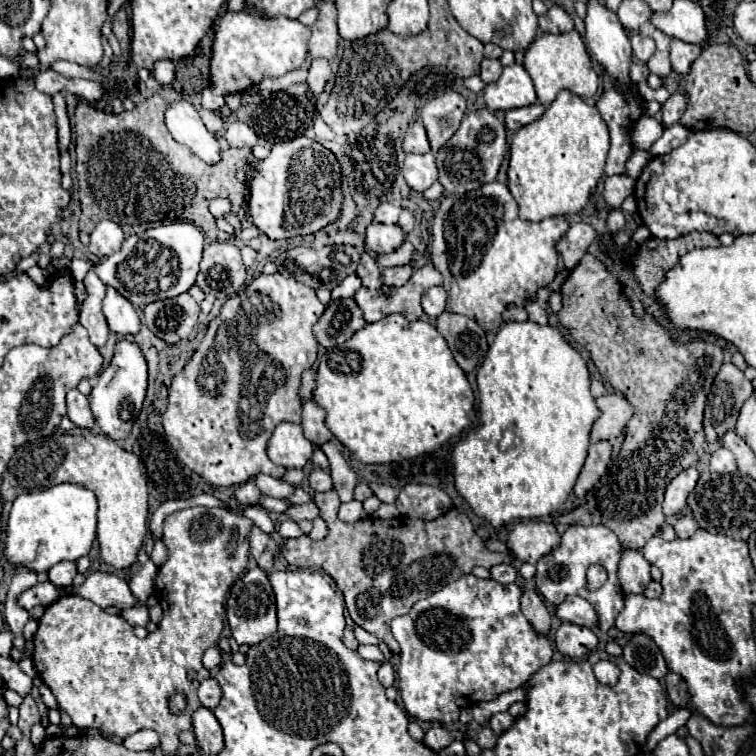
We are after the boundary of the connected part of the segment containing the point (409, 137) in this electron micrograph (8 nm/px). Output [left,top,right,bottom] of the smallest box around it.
[403,120,429,154]

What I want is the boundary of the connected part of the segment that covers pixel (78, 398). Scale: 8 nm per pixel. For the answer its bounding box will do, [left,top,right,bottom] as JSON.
[67,388,95,428]

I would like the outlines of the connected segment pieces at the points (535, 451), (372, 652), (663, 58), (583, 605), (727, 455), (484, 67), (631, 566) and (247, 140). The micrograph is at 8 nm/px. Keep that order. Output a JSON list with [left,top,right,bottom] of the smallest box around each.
[[453,320,601,528],[357,644,383,662],[647,30,671,78],[555,596,599,628],[711,446,737,474],[481,60,503,84],[619,550,651,594],[225,120,257,148]]

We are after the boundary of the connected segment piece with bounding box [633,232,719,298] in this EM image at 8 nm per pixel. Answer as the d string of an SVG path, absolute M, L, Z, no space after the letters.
M709 232L687 234L675 240L649 238L639 246L637 256L633 258L633 274L639 280L645 294L653 298L655 286L663 280L665 272L679 262L679 258L689 252L693 246L717 246L717 236Z

